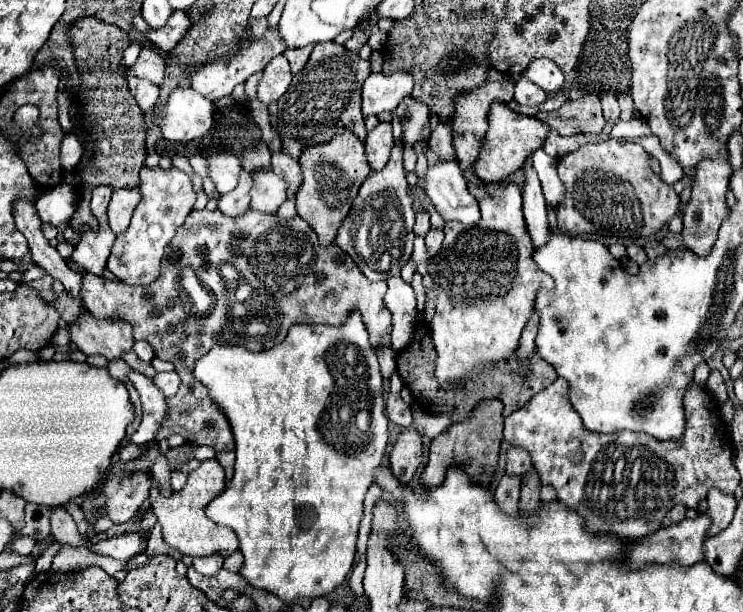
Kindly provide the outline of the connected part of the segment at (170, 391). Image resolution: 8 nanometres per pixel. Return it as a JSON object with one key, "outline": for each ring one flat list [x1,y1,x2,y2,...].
{"outline":[[176,371,158,373,152,381,154,381,154,385,156,385,166,397,172,397,172,395,178,391,178,385,180,385,180,377,178,377]]}

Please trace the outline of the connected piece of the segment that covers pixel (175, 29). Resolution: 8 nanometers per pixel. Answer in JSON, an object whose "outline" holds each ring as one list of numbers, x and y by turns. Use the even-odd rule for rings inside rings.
{"outline":[[174,11,172,15,170,15,170,21,168,21,168,25,164,25,162,29,150,29,148,33,144,33,144,37,150,41,150,43,154,43,156,47,160,47,162,51,172,51,174,49,174,45,184,37,184,33,186,33,186,29,190,27,192,23,190,23,190,19,186,17,186,13,184,11]]}

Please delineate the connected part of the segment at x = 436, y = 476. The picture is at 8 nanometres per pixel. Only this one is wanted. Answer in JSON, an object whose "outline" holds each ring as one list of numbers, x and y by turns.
{"outline":[[498,399,482,401,474,413,462,423,452,423,446,431,442,431,438,437,432,439,430,443,430,461,422,473,422,483,426,487,438,487,444,481,446,469,454,463,466,465,466,473,470,473,474,483,480,485,490,485,496,463,498,463,498,451,500,451,500,441,502,441,502,403]]}

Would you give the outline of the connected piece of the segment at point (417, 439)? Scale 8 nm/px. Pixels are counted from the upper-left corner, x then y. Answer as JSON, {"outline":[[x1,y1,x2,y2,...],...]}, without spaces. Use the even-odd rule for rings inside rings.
{"outline":[[404,429,390,453,390,469,402,483,410,483,422,461,422,435,416,429]]}

